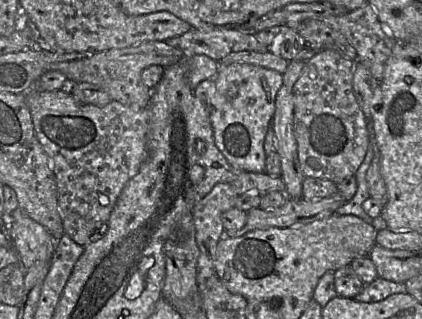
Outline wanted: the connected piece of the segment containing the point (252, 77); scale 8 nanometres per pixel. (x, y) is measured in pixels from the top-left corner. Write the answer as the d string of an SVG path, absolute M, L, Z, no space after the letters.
M247 63L220 67L213 78L215 93L206 105L217 148L227 161L242 172L266 172L266 134L276 112L276 97L283 85L283 74Z

